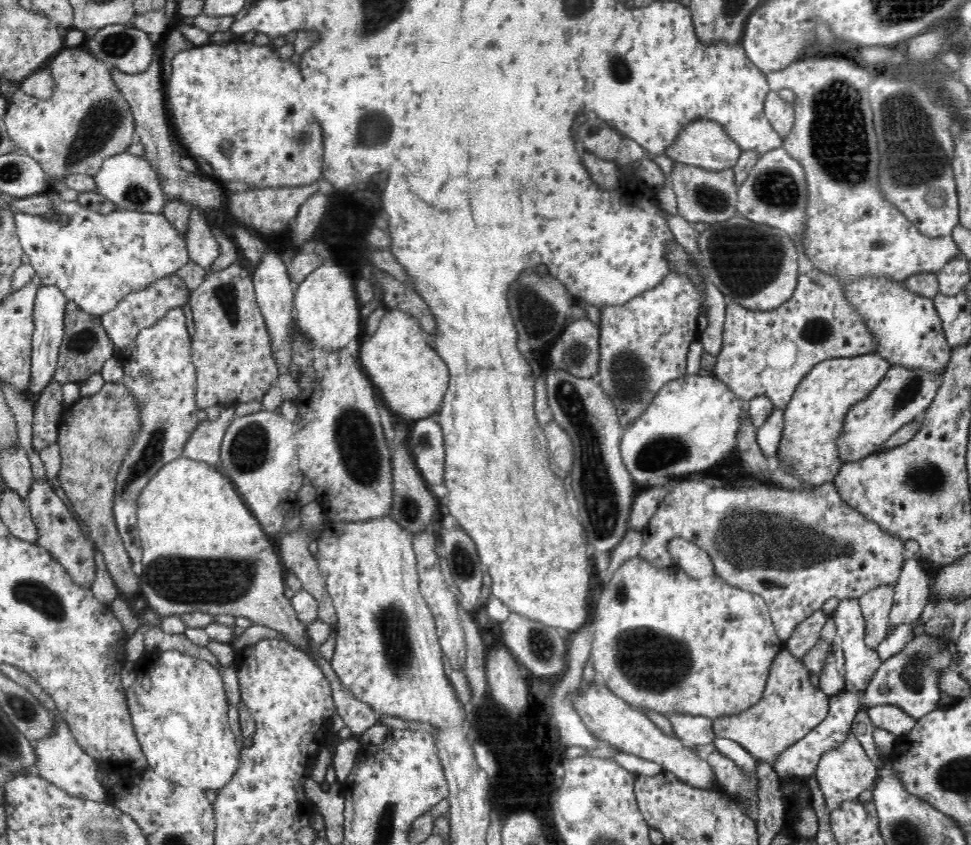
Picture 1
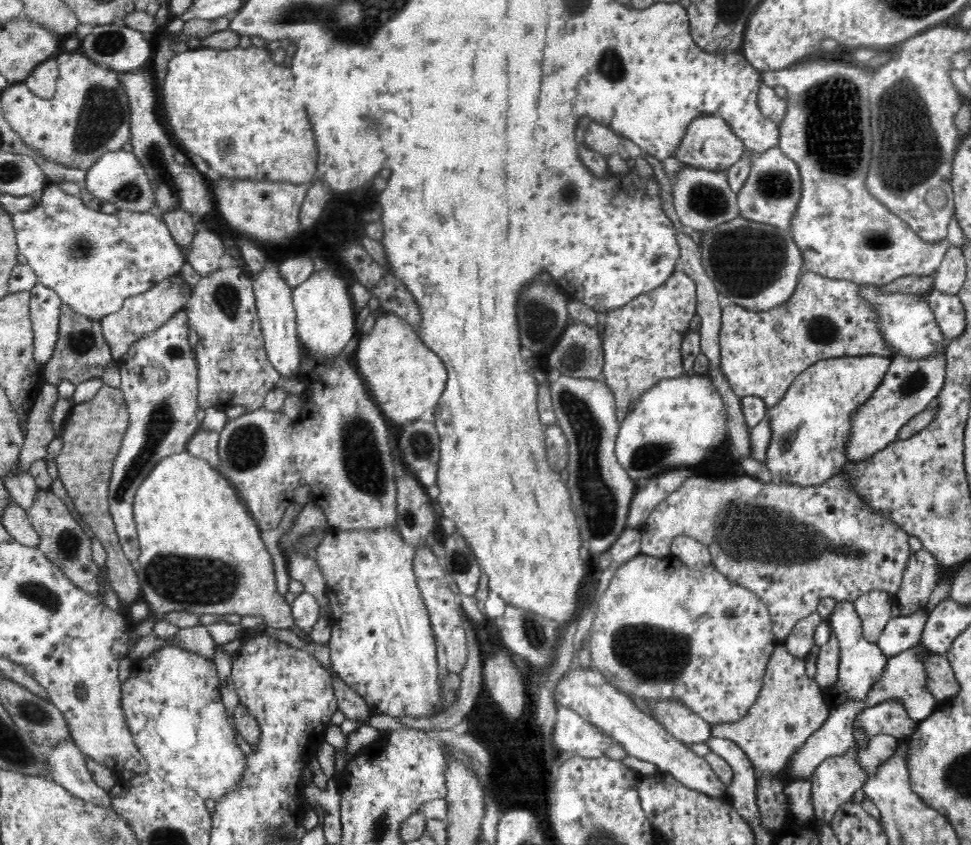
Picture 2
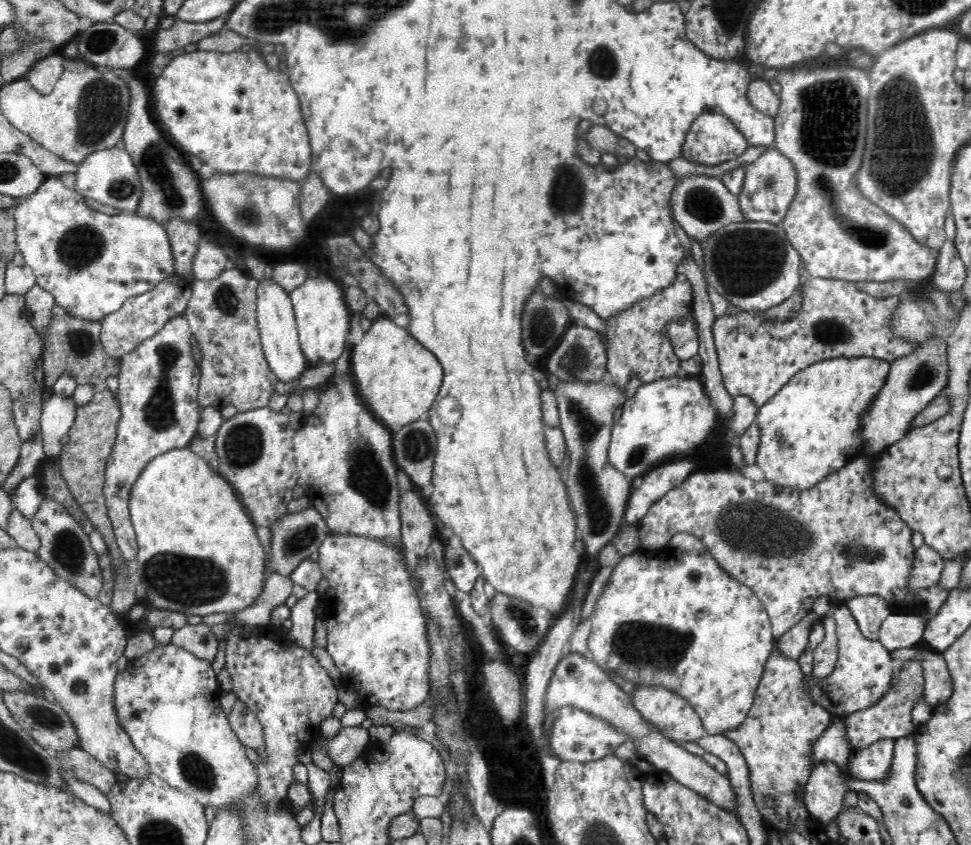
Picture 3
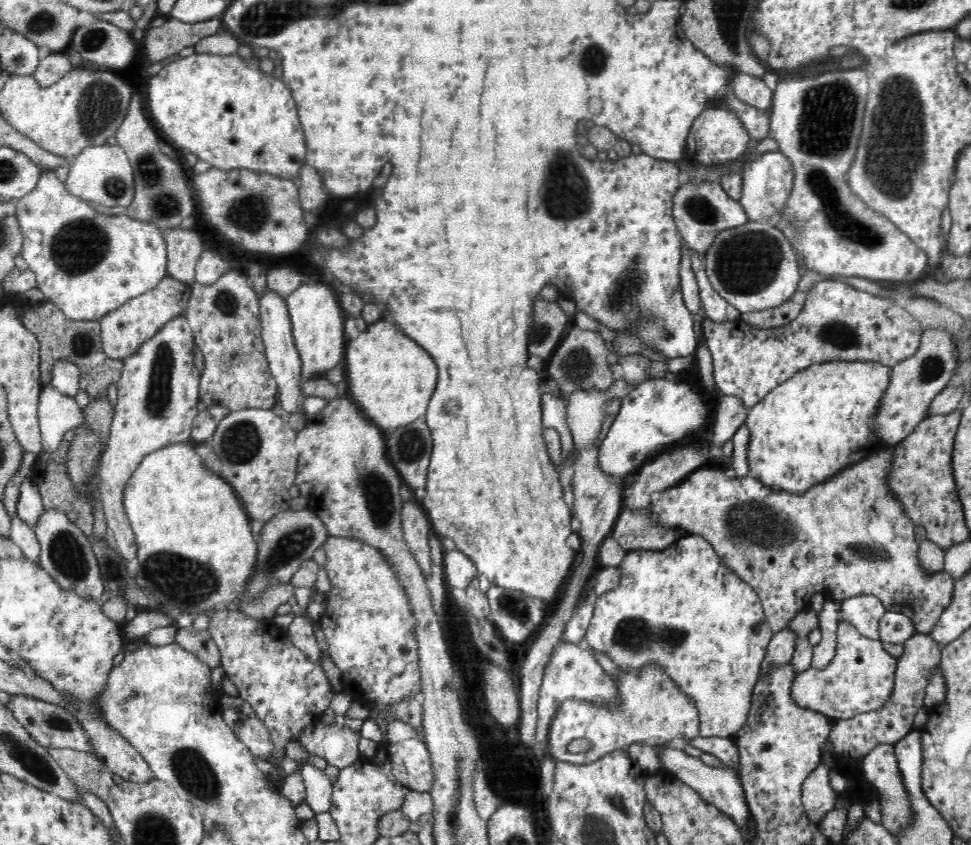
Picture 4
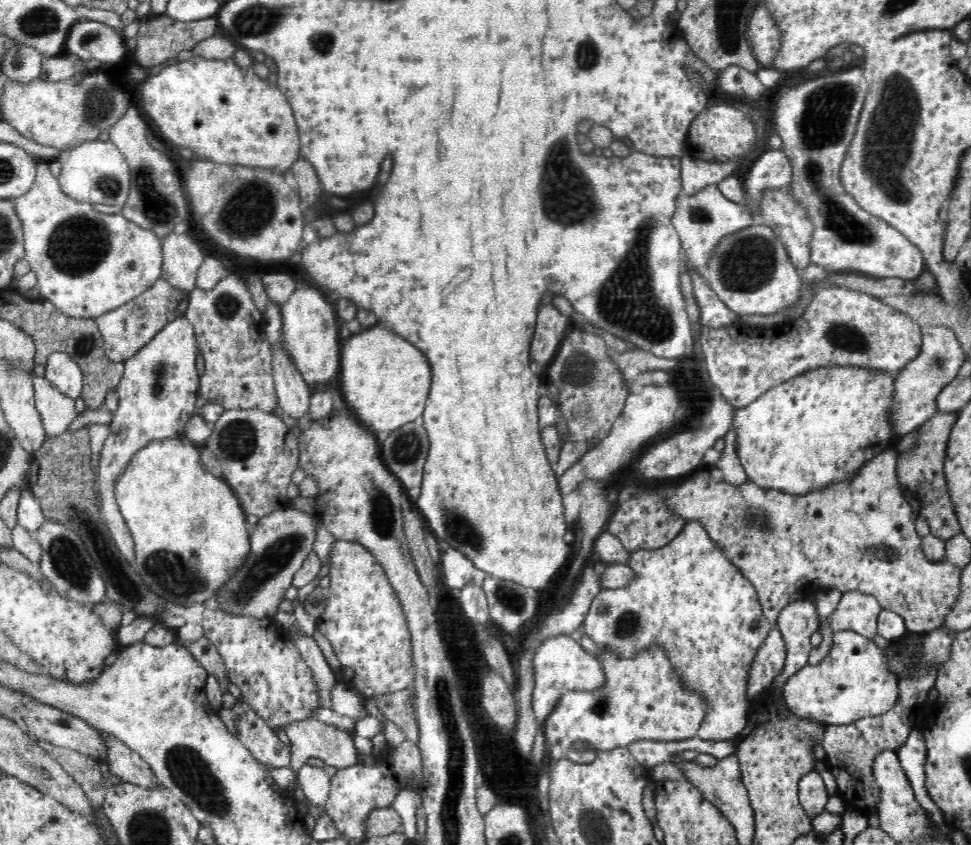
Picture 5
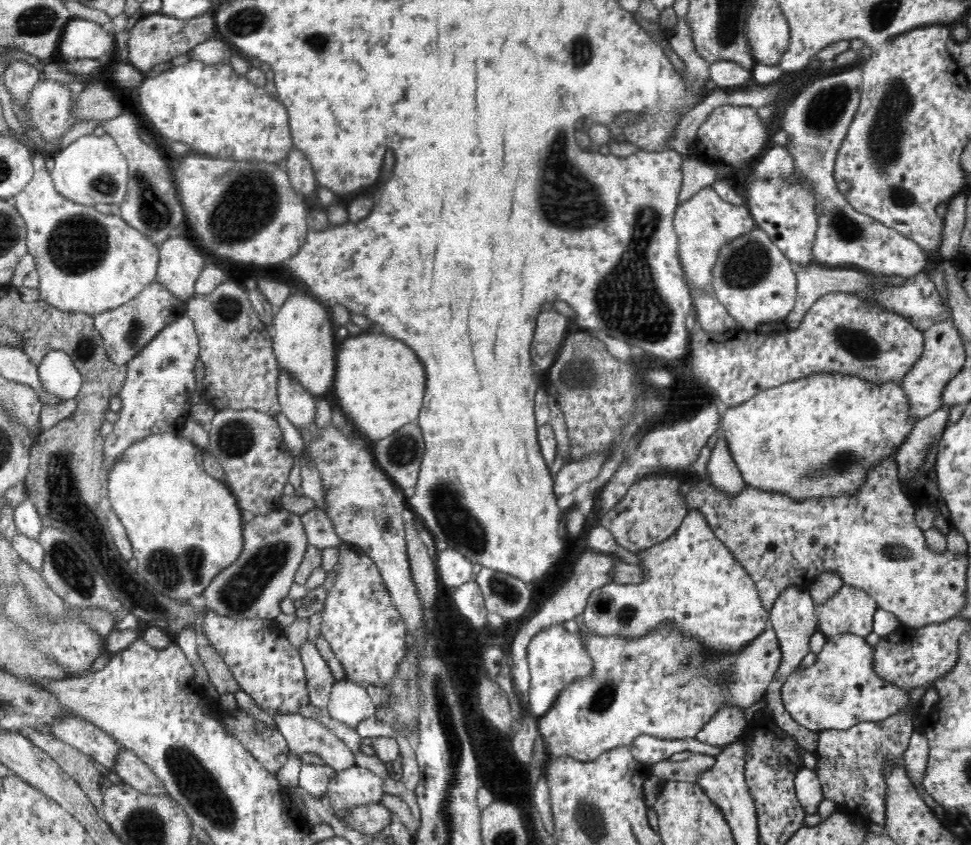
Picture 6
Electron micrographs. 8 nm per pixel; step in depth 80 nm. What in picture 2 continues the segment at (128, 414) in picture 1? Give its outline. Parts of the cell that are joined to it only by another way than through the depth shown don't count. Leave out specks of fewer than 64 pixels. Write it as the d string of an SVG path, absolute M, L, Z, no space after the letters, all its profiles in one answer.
M103 384L92 399L75 404L61 436L64 446L55 456L53 468L53 472L58 475L70 495L76 511L105 549L108 580L121 605L133 604L142 599L139 578L120 546L107 497L112 465L120 450L128 423L129 414L121 390Z

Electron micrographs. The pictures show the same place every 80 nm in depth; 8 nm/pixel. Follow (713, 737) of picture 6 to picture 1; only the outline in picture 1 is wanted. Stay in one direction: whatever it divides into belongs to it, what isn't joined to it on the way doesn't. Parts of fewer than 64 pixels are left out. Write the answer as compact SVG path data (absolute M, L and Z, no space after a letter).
M640 556L624 562L611 576L609 583L602 589L600 598L598 598L593 626L590 662L599 681L603 682L612 693L623 698L625 702L628 702L628 705L632 705L637 710L641 710L643 713L644 710L650 710L666 717L672 716L672 714L690 714L691 716L699 715L714 720L745 712L761 700L768 682L772 661L785 648L785 642L778 638L776 634L769 615L769 608L760 595L730 586L715 572L704 578L696 579L689 577L682 568L672 562L669 567L658 568Z

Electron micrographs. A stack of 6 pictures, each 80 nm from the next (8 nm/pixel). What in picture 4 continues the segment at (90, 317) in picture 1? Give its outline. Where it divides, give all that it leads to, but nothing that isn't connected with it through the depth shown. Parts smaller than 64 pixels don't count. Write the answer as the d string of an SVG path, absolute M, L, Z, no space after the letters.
M48 303L42 308L28 308L15 312L22 324L38 337L40 343L41 382L50 383L54 363L61 358L68 359L80 369L80 385L94 401L106 395L110 384L117 384L123 370L123 361L111 359L102 346L101 328L97 320L72 320L54 304Z

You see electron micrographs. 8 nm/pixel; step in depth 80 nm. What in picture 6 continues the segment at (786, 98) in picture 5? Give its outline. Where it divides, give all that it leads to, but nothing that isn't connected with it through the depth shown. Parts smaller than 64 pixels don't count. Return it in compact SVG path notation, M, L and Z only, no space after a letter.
M845 68L837 75L828 75L808 83L785 106L782 115L782 130L787 132L785 145L794 160L797 180L808 181L817 197L816 215L818 231L813 244L813 257L817 264L826 267L866 270L884 276L911 277L927 270L930 260L924 249L870 216L854 210L840 195L834 179L834 163L840 143L856 114L863 79L861 69Z

